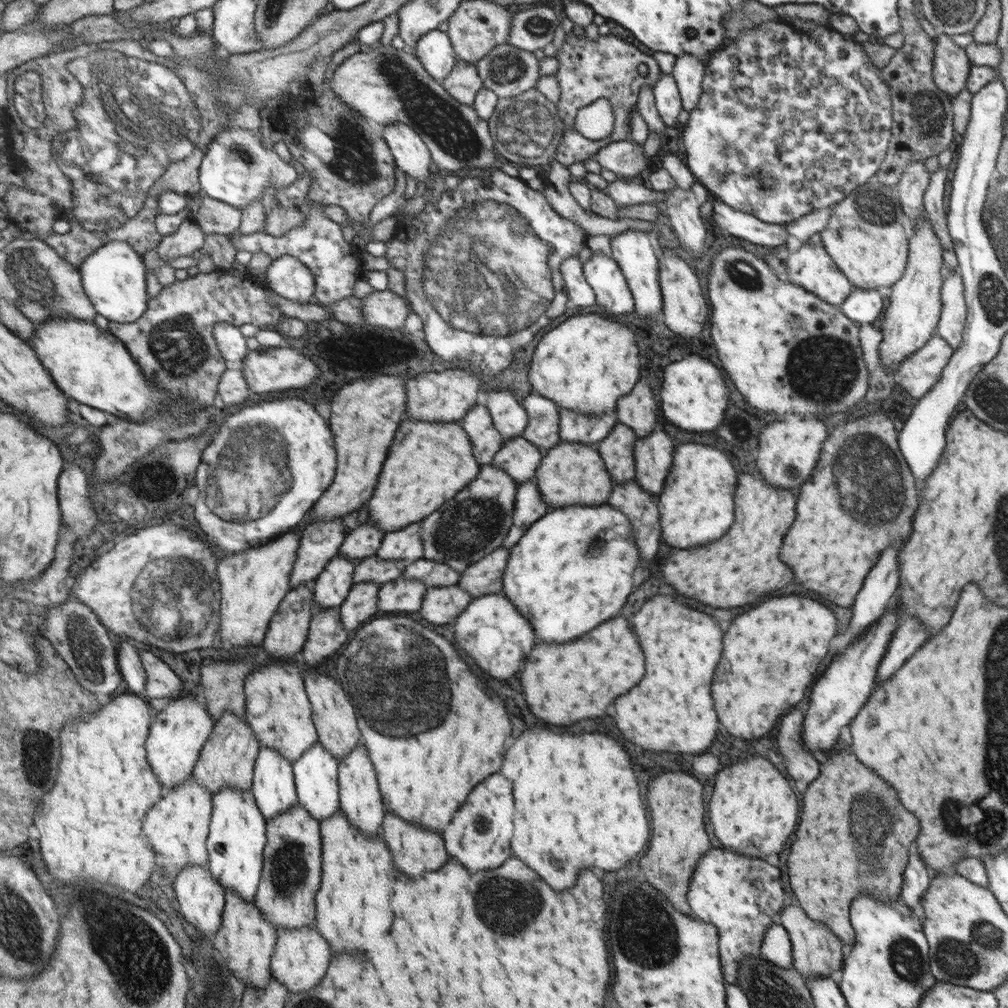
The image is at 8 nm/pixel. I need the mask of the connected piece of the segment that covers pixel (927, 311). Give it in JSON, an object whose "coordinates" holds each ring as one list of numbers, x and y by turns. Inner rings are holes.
{"coordinates":[[924,217,919,218,918,225,913,226,911,238,911,258,906,272,900,281,892,285,889,297,890,306,881,320,883,339,879,344,882,364,894,371,897,366,913,352,926,344,926,340,934,334,940,318,940,286,942,286,942,251,943,245,932,228,932,223]]}

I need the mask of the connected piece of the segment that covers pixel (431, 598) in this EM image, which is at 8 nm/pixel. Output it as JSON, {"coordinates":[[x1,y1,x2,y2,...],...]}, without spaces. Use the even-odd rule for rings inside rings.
{"coordinates":[[459,584,452,586,427,587,420,614,432,624,446,624,457,617,474,597]]}

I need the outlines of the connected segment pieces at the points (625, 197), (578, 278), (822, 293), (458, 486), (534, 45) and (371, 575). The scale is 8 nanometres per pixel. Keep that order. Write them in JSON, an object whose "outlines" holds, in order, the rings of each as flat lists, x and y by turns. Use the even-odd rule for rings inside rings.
{"outlines":[[[620,176,616,181,611,182,604,191,620,207,646,203,659,205,665,197,665,191,654,191,645,187,644,184,635,183]],[[578,256,565,258,560,270,570,302,574,302,578,308,588,308,597,303,595,293,583,275,583,264]],[[803,243,795,252,789,252,784,262,790,282,818,295,826,302,841,306,852,294,850,280,839,269,824,245]],[[408,418,396,434,392,458,384,466,384,478,376,486,376,494,368,501,369,520,385,533,392,532,436,513,456,492,471,485,478,474,478,462,473,455,470,437,454,422,420,422],[404,440,404,444,402,444]],[[532,6,514,15,508,45,534,53,552,42,560,25,556,12,546,6]],[[376,555,364,558,358,563,355,584,375,582,379,586,397,580,408,565,404,560,380,560]]]}

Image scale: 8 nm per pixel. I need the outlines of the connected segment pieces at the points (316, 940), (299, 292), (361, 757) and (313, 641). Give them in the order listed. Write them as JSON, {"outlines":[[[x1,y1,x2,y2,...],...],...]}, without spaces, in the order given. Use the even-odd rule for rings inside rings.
{"outlines":[[[316,924,302,929,280,929,279,945,273,958,273,975,286,983,291,993,306,992,324,980,332,964,332,956,332,944]],[[286,255,275,260,270,267,270,278,266,284,292,301,304,305,316,301,316,276,300,257]],[[359,746,355,752,352,752,346,760,342,760,340,767,341,798,342,808,349,814,351,821,360,827,364,835,373,836,382,826,380,816,384,816,384,803,379,791,379,782,377,781,377,770,368,749,365,746]],[[341,607,320,610,312,621,309,641,303,658,308,666,320,666,322,660,334,656,350,640,342,618]]]}

